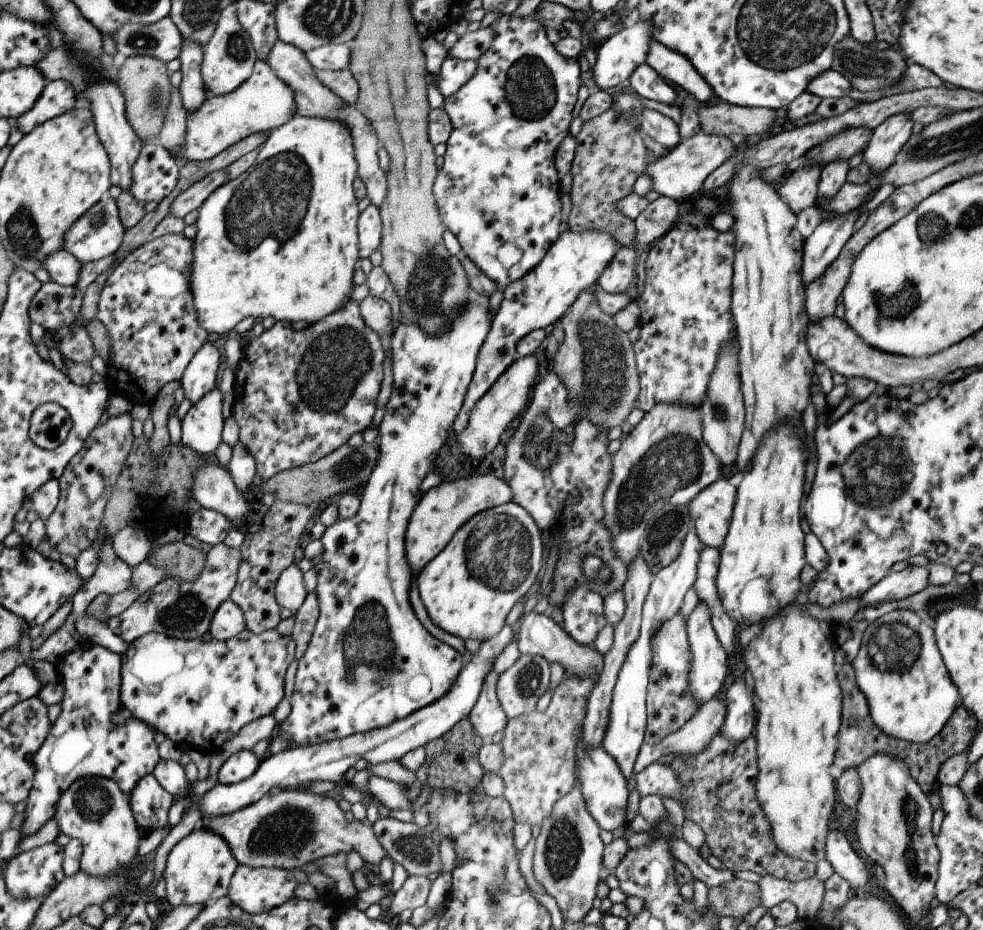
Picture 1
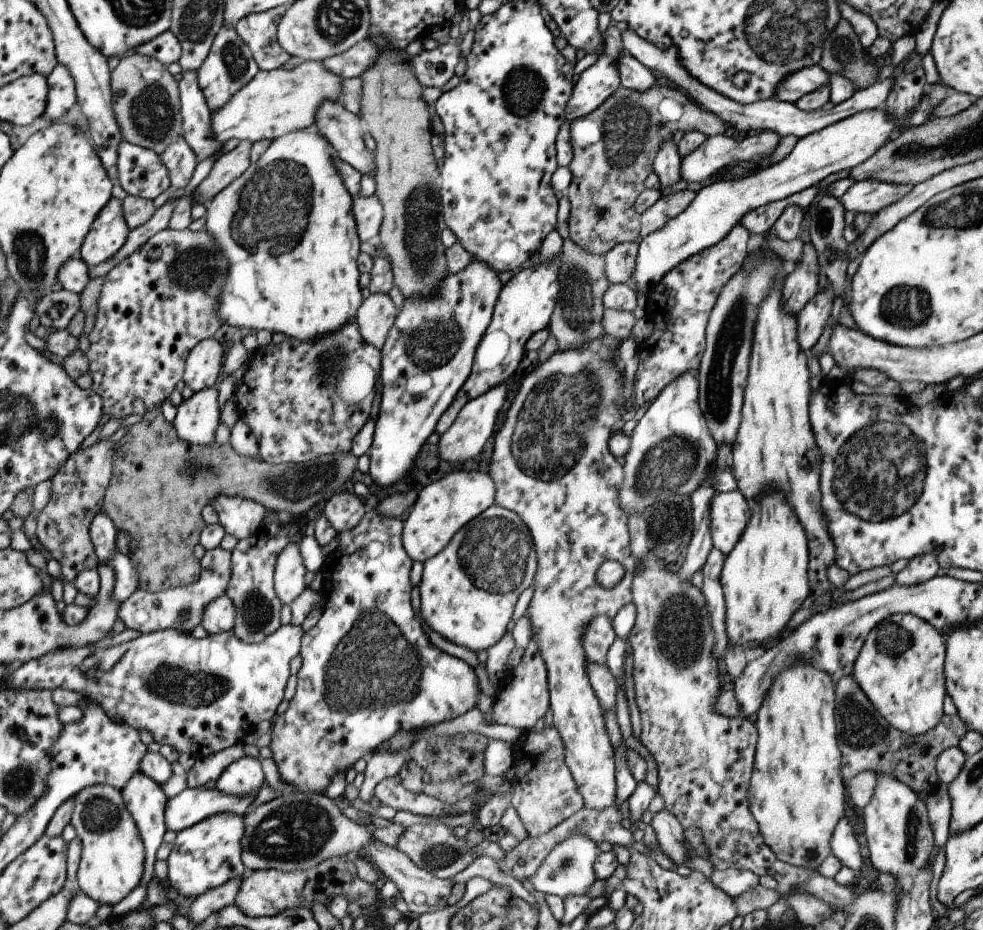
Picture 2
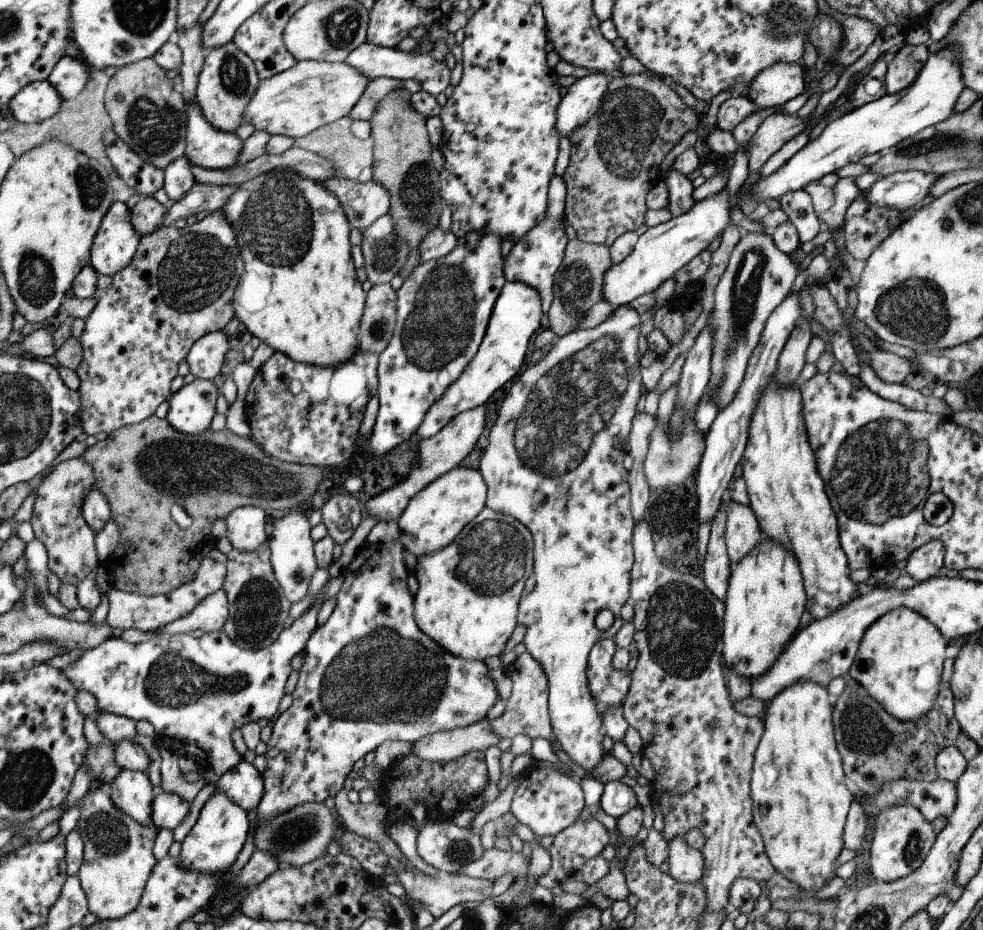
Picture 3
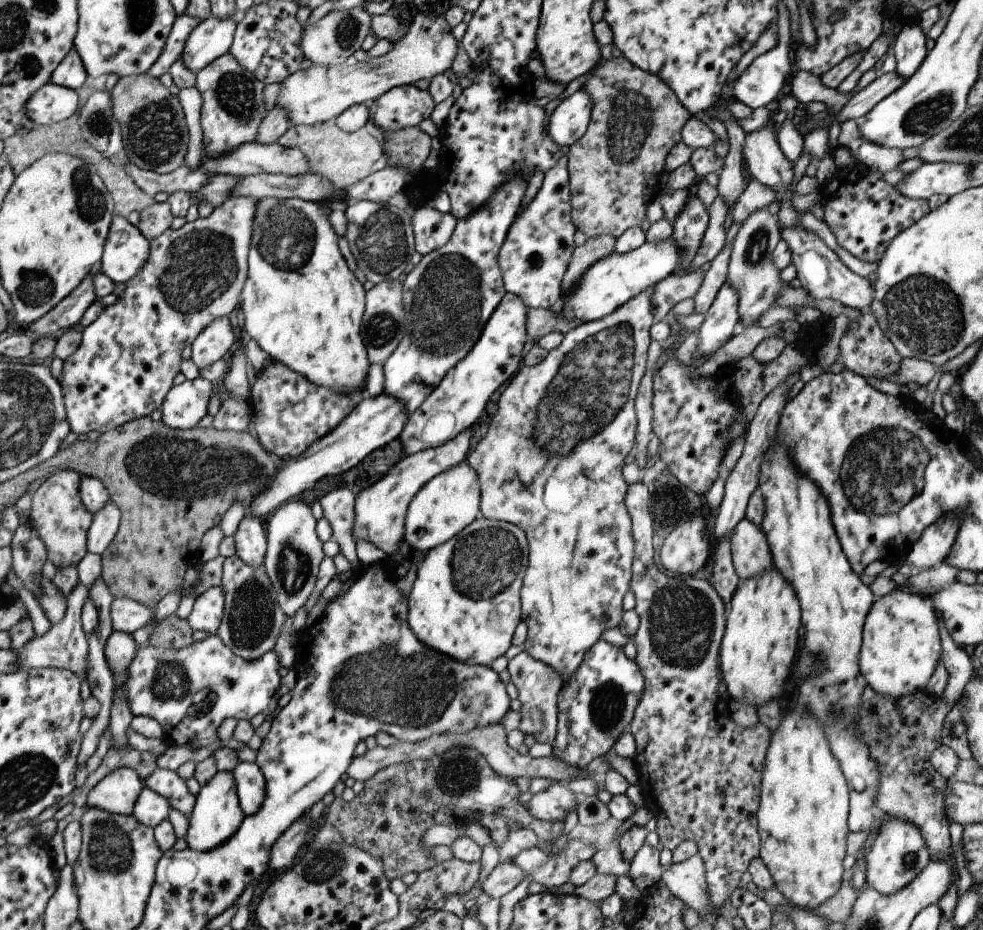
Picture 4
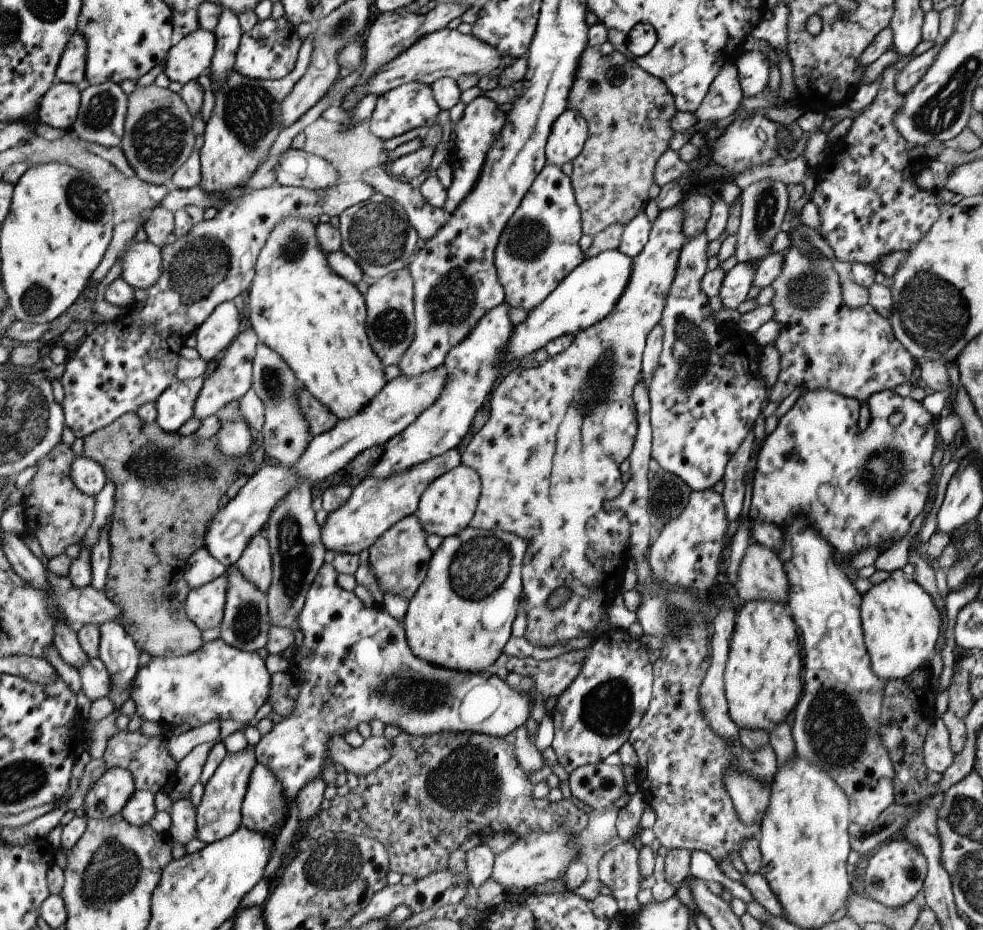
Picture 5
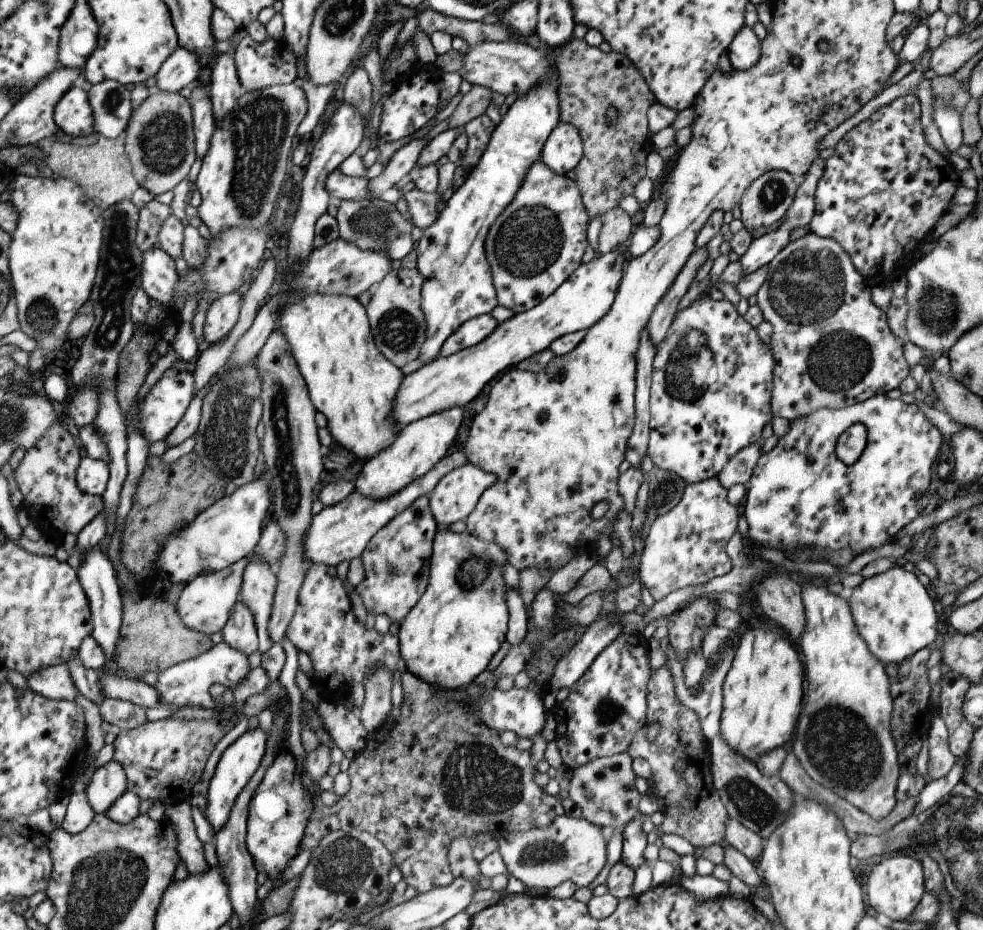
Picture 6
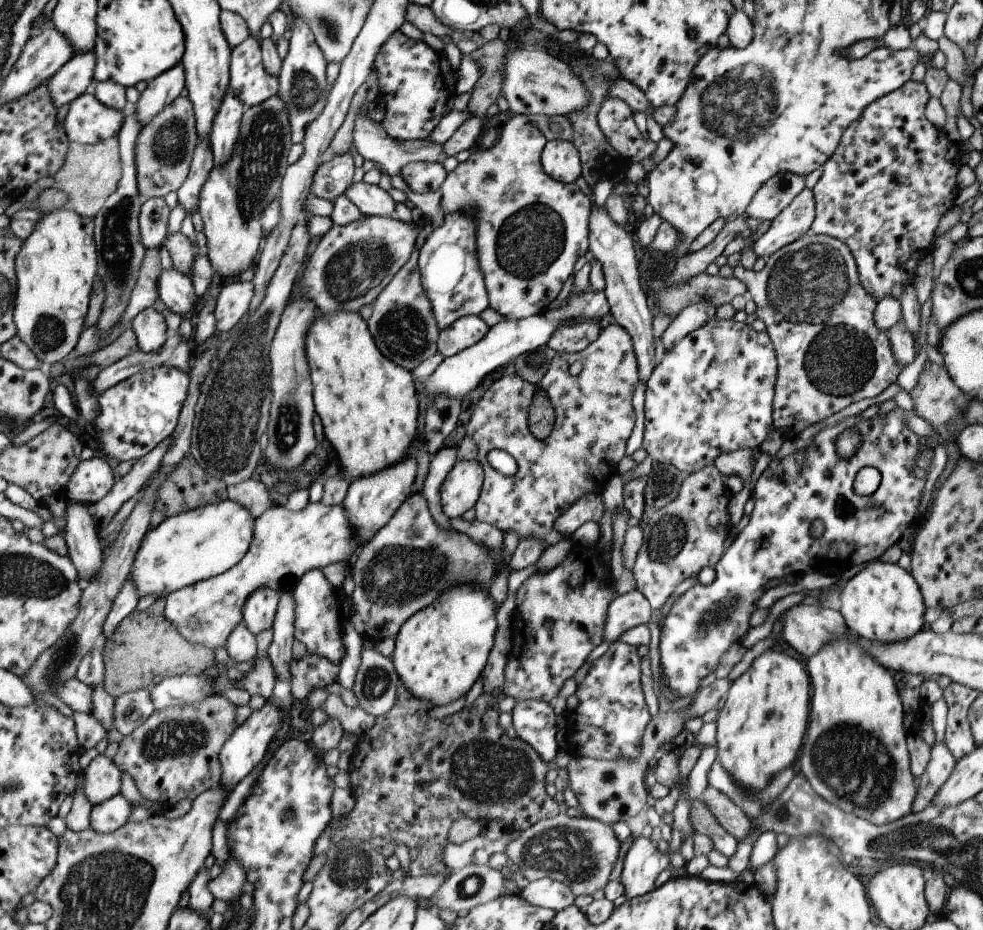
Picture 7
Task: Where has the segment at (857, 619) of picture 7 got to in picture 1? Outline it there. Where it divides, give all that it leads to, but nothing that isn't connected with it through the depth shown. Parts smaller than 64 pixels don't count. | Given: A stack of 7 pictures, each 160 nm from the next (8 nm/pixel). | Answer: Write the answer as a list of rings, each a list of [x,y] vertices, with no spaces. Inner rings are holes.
[[[911,609],[889,611],[868,624],[863,631],[859,650],[850,665],[860,693],[867,701],[873,724],[885,736],[901,738],[913,744],[928,743],[958,707],[958,694],[935,644],[934,632]]]

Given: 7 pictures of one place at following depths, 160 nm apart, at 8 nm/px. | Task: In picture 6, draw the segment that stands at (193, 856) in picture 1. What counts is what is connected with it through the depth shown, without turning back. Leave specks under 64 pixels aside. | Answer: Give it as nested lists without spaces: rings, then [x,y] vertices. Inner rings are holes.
[[[259,727],[247,729],[230,743],[220,755],[213,776],[210,779],[204,818],[216,833],[227,820],[227,814],[233,806],[233,801],[238,797],[242,788],[247,784],[253,772],[260,765],[261,757],[264,753],[267,734],[261,731]]]

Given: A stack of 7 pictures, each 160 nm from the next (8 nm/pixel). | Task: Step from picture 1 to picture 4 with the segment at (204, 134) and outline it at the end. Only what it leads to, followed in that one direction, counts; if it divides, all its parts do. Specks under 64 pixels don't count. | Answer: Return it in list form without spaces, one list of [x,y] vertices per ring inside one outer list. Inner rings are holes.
[[[417,11],[413,14],[412,22],[406,33],[393,42],[391,50],[383,56],[370,58],[368,62],[361,61],[351,66],[340,65],[319,66],[313,65],[308,70],[297,70],[283,81],[283,89],[275,100],[275,106],[281,109],[288,118],[290,126],[312,125],[339,116],[346,108],[359,103],[369,104],[390,88],[401,85],[414,85],[418,80],[430,80],[435,75],[441,75],[450,68],[451,60],[457,50],[457,41],[451,35],[451,27],[443,16],[431,12]]]

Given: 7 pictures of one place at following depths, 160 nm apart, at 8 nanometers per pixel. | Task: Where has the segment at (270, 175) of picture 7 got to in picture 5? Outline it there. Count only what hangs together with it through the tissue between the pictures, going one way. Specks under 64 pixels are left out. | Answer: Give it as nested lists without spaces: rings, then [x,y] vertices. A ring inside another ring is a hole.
[[[313,24],[313,28],[311,30],[311,33],[305,38],[305,40],[300,42],[300,47],[298,50],[298,56],[296,57],[296,61],[293,67],[293,70],[289,72],[289,74],[286,74],[283,78],[280,79],[265,79],[265,80],[259,80],[259,79],[248,79],[247,77],[241,76],[239,73],[236,73],[233,71],[229,76],[227,77],[227,80],[225,81],[224,86],[221,86],[221,88],[218,91],[213,91],[214,96],[214,108],[211,112],[209,120],[204,124],[204,131],[203,134],[203,143],[200,147],[200,150],[198,151],[199,158],[200,158],[200,181],[199,186],[202,192],[207,197],[213,197],[216,195],[220,202],[222,203],[217,210],[219,210],[225,203],[229,203],[230,201],[233,201],[234,199],[238,199],[239,197],[242,197],[243,195],[246,195],[248,192],[251,192],[252,190],[247,190],[244,183],[247,179],[250,178],[251,175],[254,174],[254,172],[258,169],[258,166],[268,157],[268,150],[271,148],[271,144],[275,142],[275,138],[279,136],[280,130],[280,106],[282,105],[282,100],[289,94],[289,92],[292,91],[293,85],[301,78],[301,75],[305,72],[305,69],[307,68],[310,54],[311,54],[311,43],[312,43],[312,32],[314,31],[314,27],[316,27],[316,24]]]

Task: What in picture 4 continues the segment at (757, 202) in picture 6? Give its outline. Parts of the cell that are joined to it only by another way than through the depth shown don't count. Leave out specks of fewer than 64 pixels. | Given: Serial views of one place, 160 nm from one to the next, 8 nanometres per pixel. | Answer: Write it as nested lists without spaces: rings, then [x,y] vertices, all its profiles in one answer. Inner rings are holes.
[[[762,207],[751,212],[740,224],[731,242],[731,252],[725,283],[738,292],[738,320],[744,327],[753,325],[757,316],[772,305],[775,293],[781,285],[779,271],[771,260],[771,253],[781,239],[776,215]]]

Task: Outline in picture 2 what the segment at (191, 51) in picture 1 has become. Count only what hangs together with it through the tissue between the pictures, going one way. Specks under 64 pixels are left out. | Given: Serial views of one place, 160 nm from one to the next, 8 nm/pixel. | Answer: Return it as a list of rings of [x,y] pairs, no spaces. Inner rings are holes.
[[[182,72],[177,86],[182,117],[180,134],[185,144],[193,150],[197,160],[215,156],[222,144],[211,138],[210,111],[197,86],[196,72]]]

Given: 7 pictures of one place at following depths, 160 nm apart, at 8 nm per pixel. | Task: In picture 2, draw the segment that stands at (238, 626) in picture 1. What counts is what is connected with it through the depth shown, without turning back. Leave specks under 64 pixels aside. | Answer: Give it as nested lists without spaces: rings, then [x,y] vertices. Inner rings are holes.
[[[219,596],[211,600],[201,614],[201,627],[207,635],[227,633],[233,628],[235,622],[235,608],[227,596]]]

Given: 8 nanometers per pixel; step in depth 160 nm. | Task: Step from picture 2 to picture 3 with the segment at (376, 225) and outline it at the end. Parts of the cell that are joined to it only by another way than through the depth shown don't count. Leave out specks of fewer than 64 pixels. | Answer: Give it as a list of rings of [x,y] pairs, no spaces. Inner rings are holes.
[[[331,175],[318,182],[337,199],[347,222],[361,230],[390,209],[390,194],[387,188],[373,179],[365,183]]]

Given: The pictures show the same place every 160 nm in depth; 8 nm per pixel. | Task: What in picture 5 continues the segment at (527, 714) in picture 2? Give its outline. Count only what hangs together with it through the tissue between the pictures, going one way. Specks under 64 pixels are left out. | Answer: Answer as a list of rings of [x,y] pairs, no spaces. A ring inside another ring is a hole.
[[[591,644],[583,649],[542,661],[532,657],[508,658],[505,668],[508,672],[531,676],[535,683],[535,691],[543,696],[544,703],[549,696],[559,696],[573,682],[590,648]]]

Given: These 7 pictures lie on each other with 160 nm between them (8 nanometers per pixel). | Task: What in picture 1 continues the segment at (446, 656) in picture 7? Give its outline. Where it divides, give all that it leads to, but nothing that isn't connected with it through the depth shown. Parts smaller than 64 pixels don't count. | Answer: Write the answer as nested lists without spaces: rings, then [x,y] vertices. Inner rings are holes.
[[[513,501],[471,516],[457,528],[445,548],[418,572],[418,595],[429,620],[437,628],[458,636],[463,641],[471,638],[481,642],[495,636],[505,624],[503,620],[507,612],[534,583],[541,562],[542,543],[539,536],[540,530],[533,519]]]

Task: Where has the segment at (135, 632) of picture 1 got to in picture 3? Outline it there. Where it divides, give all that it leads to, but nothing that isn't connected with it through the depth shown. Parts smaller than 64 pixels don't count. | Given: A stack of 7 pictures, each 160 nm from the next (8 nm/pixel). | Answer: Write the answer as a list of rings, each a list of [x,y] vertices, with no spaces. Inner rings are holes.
[[[216,548],[211,549],[202,556],[196,575],[189,582],[179,585],[168,593],[149,597],[137,593],[126,593],[119,589],[110,589],[107,592],[108,612],[105,622],[115,634],[128,628],[136,628],[141,632],[155,631],[158,627],[185,616],[202,598],[221,589],[225,575],[226,555],[221,554]]]

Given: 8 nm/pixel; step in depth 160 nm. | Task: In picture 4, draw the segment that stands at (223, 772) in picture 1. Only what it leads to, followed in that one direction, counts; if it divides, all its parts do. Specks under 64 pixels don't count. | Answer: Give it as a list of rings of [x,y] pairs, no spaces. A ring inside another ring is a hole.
[[[238,762],[232,769],[238,803],[245,817],[254,815],[265,798],[265,781],[259,767]]]

